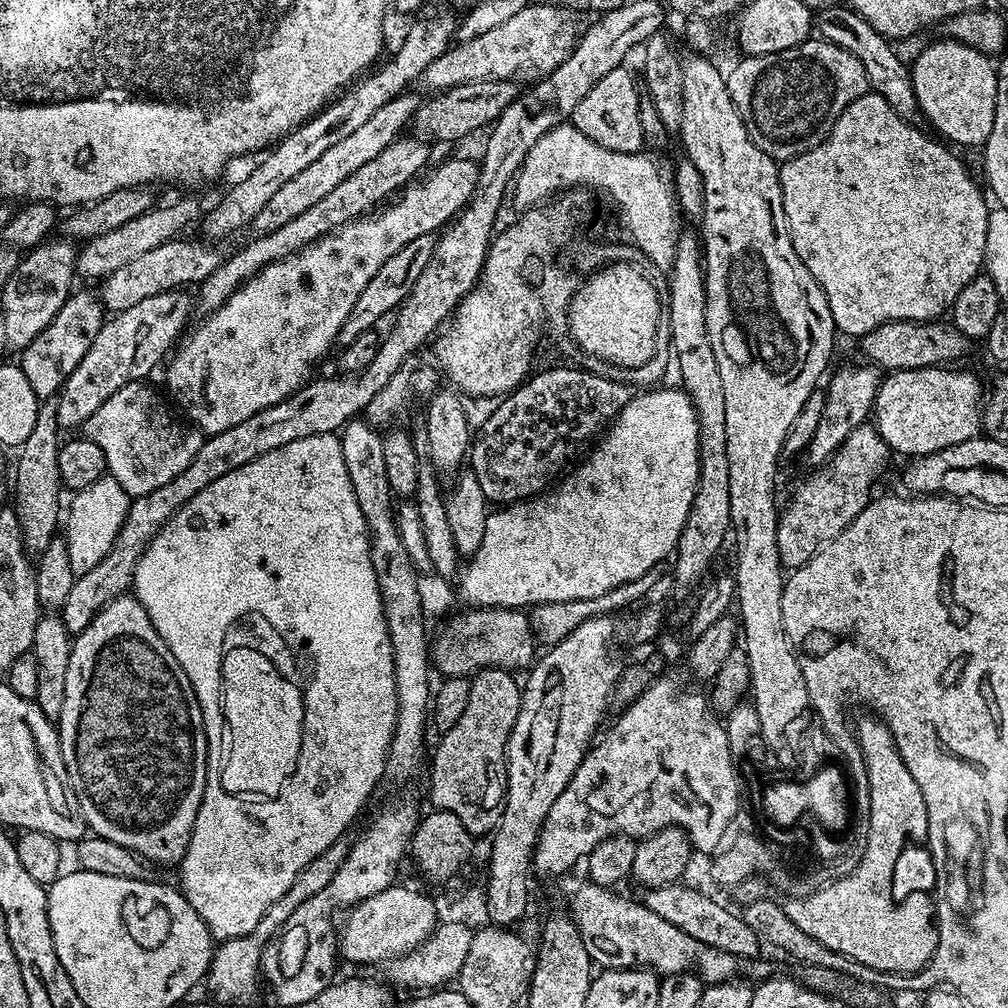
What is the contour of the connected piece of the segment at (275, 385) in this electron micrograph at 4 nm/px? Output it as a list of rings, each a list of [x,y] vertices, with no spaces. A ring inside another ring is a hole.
[[[475,159],[448,160],[441,168],[434,168],[427,173],[428,180],[409,183],[387,206],[319,236],[305,248],[299,248],[278,262],[265,264],[238,291],[230,294],[221,308],[207,313],[204,319],[208,320],[187,333],[188,341],[186,336],[167,361],[168,392],[172,395],[171,403],[180,407],[200,432],[208,436],[222,434],[222,430],[230,430],[230,426],[254,418],[254,414],[266,410],[266,406],[287,400],[304,387],[315,373],[312,371],[316,363],[334,348],[336,335],[354,302],[358,301],[358,296],[382,264],[414,238],[439,233],[460,215],[478,186],[479,163]]]

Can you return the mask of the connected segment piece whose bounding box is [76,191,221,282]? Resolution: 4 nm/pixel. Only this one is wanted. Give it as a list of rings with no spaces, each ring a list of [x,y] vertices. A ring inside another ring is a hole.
[[[219,191],[208,192],[201,200],[196,196],[188,196],[185,200],[178,201],[177,204],[153,206],[148,212],[130,219],[130,222],[123,223],[116,230],[90,238],[79,249],[76,258],[76,276],[84,280],[103,281],[105,276],[114,274],[114,270],[119,270],[122,266],[127,266],[132,259],[148,253],[149,250],[154,250],[154,246],[162,246],[166,242],[177,239],[183,233],[180,231],[187,224],[192,224],[195,220],[197,223],[201,219],[202,213],[218,206],[220,198]]]

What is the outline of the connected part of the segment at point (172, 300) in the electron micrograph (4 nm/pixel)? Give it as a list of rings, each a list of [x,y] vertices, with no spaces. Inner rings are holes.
[[[173,290],[145,298],[138,302],[138,306],[130,306],[130,310],[122,310],[105,319],[94,342],[90,342],[90,350],[86,350],[82,362],[78,362],[55,397],[58,406],[56,423],[61,429],[79,429],[115,391],[121,390],[127,383],[148,378],[159,366],[160,359],[162,364],[189,327],[188,315],[192,312],[192,304],[194,308],[194,300],[184,292],[187,291]]]

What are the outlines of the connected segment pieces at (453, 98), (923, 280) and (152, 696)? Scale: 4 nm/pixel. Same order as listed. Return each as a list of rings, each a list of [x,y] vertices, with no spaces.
[[[479,80],[459,84],[437,91],[433,100],[425,99],[410,124],[413,129],[416,127],[415,135],[420,138],[433,136],[436,140],[460,140],[479,128],[487,129],[495,124],[502,110],[506,110],[521,91],[521,85],[515,80]]]
[[[869,91],[860,96],[834,122],[830,134],[816,148],[806,150],[806,154],[798,154],[794,158],[783,161],[779,165],[780,185],[782,186],[782,206],[786,214],[788,229],[794,242],[794,250],[798,258],[810,270],[810,274],[818,282],[818,286],[826,294],[826,302],[830,306],[830,314],[834,318],[837,329],[848,336],[863,338],[891,320],[940,320],[951,309],[962,288],[976,276],[981,275],[986,250],[986,226],[990,211],[989,201],[982,191],[981,185],[972,181],[968,168],[952,152],[944,152],[945,145],[939,139],[931,140],[924,132],[916,129],[915,123],[903,120],[896,111],[877,92]]]
[[[125,594],[116,600],[112,600],[107,604],[99,614],[94,618],[94,622],[90,622],[90,626],[86,626],[86,630],[75,633],[72,642],[72,653],[70,654],[70,666],[66,666],[66,702],[62,705],[62,714],[58,721],[58,731],[60,733],[60,745],[62,746],[62,762],[64,769],[68,775],[68,785],[72,788],[72,795],[76,797],[76,806],[84,815],[84,823],[95,835],[106,838],[110,842],[118,842],[118,846],[126,846],[126,850],[135,852],[141,860],[149,865],[155,864],[172,864],[179,865],[180,859],[186,854],[186,846],[190,846],[190,834],[194,830],[194,818],[198,818],[198,806],[202,806],[202,794],[206,790],[206,778],[208,777],[208,743],[206,742],[206,734],[202,726],[202,710],[198,706],[198,698],[194,694],[194,686],[190,686],[190,678],[186,678],[186,670],[182,670],[182,666],[178,666],[178,658],[174,658],[174,654],[170,654],[170,646],[166,646],[166,642],[162,642],[162,638],[154,630],[154,626],[150,622],[150,618],[146,614],[146,610],[140,605],[135,595]]]

